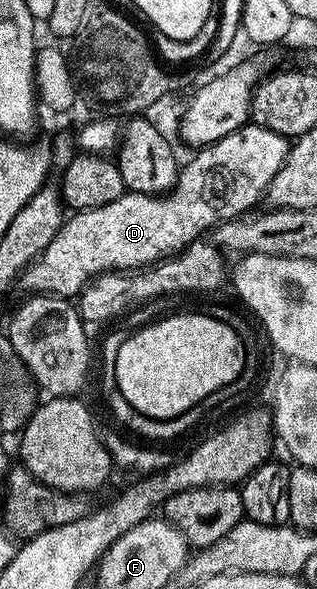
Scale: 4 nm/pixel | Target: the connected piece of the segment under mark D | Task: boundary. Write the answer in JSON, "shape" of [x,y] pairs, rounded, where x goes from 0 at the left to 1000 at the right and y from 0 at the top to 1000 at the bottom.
{"shape":[[[785,207],[767,217],[713,228],[713,234],[685,244],[656,244],[628,253],[609,263],[618,267],[571,284],[568,301],[533,326],[476,333],[394,324],[388,333],[360,336],[360,343],[334,343],[334,350],[268,360],[230,358],[205,372],[183,397],[170,397],[170,411],[158,411],[158,418],[145,418],[123,438],[66,465],[60,487],[76,487],[88,499],[240,506],[293,472],[325,462],[413,462],[552,435],[615,407],[634,406],[659,390],[681,387],[697,375],[732,374],[804,355],[804,346],[836,338],[852,309],[864,309],[864,295],[890,289],[890,275],[909,265],[912,250],[912,233],[833,217],[823,211]]]}

